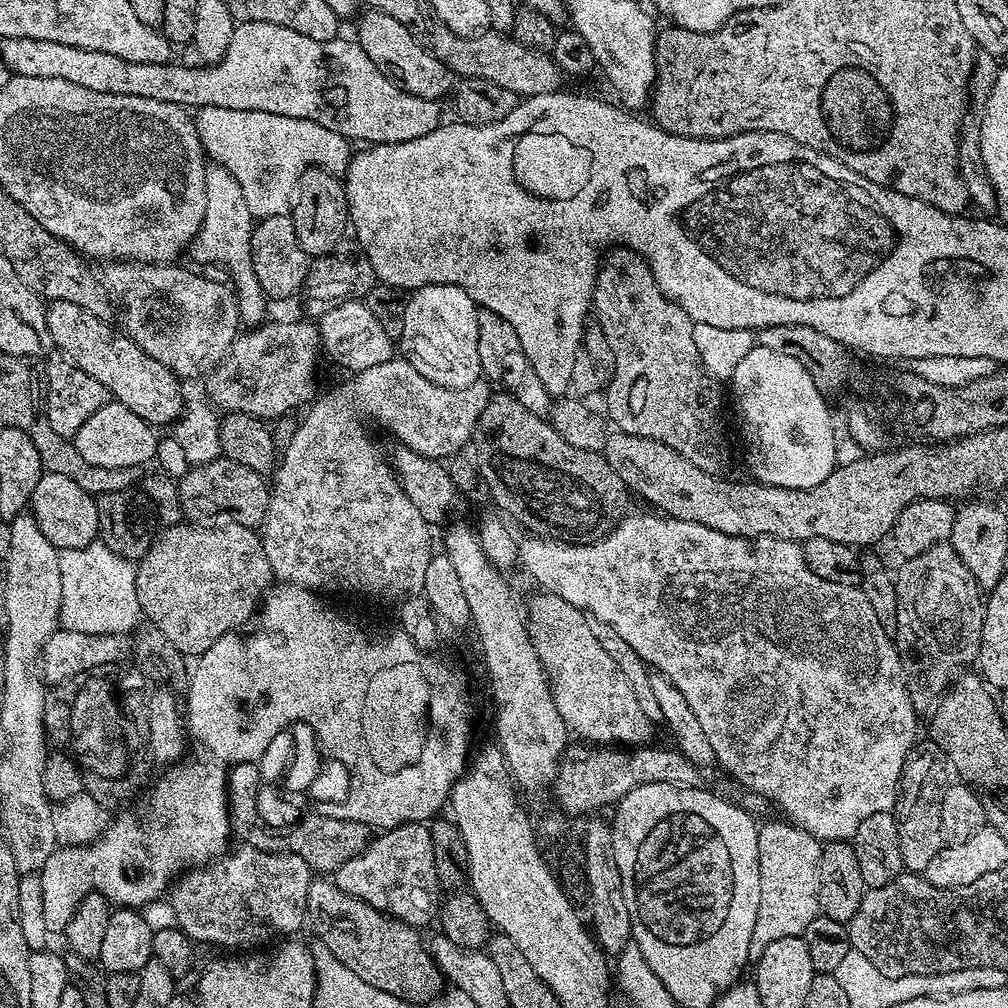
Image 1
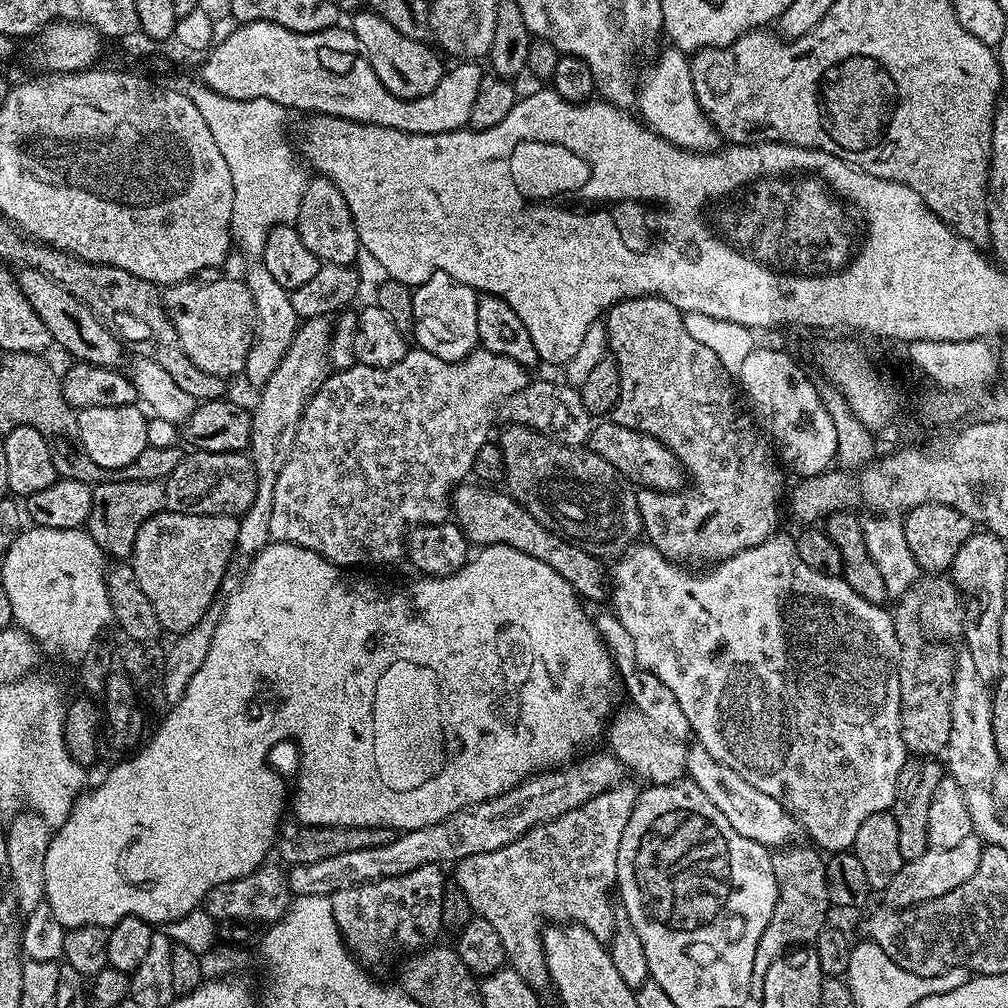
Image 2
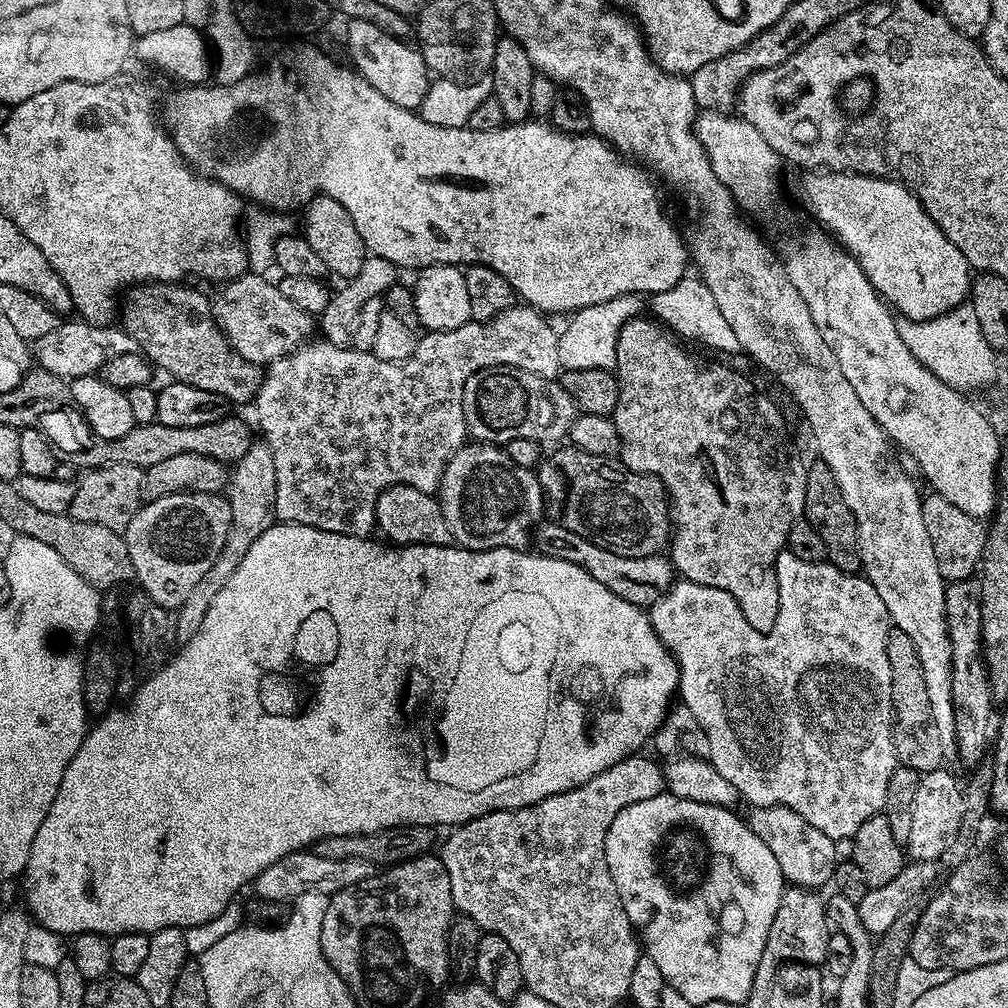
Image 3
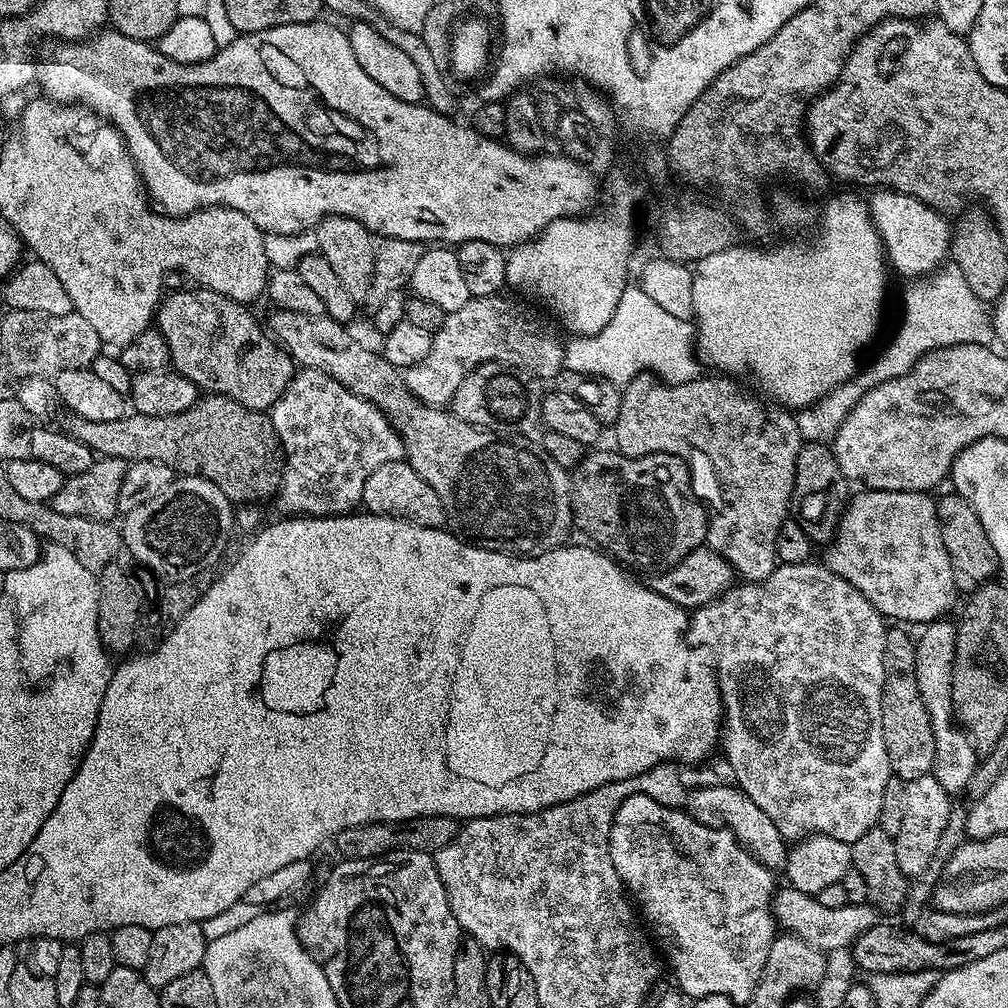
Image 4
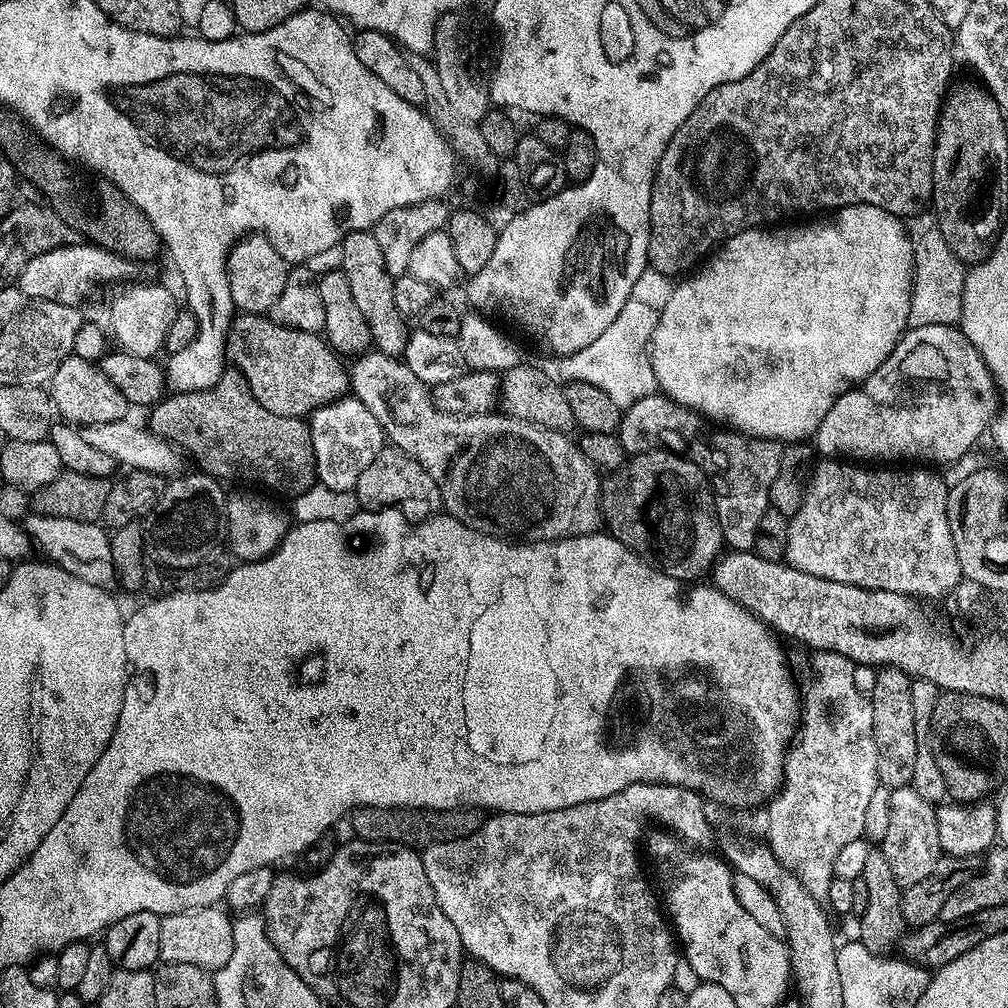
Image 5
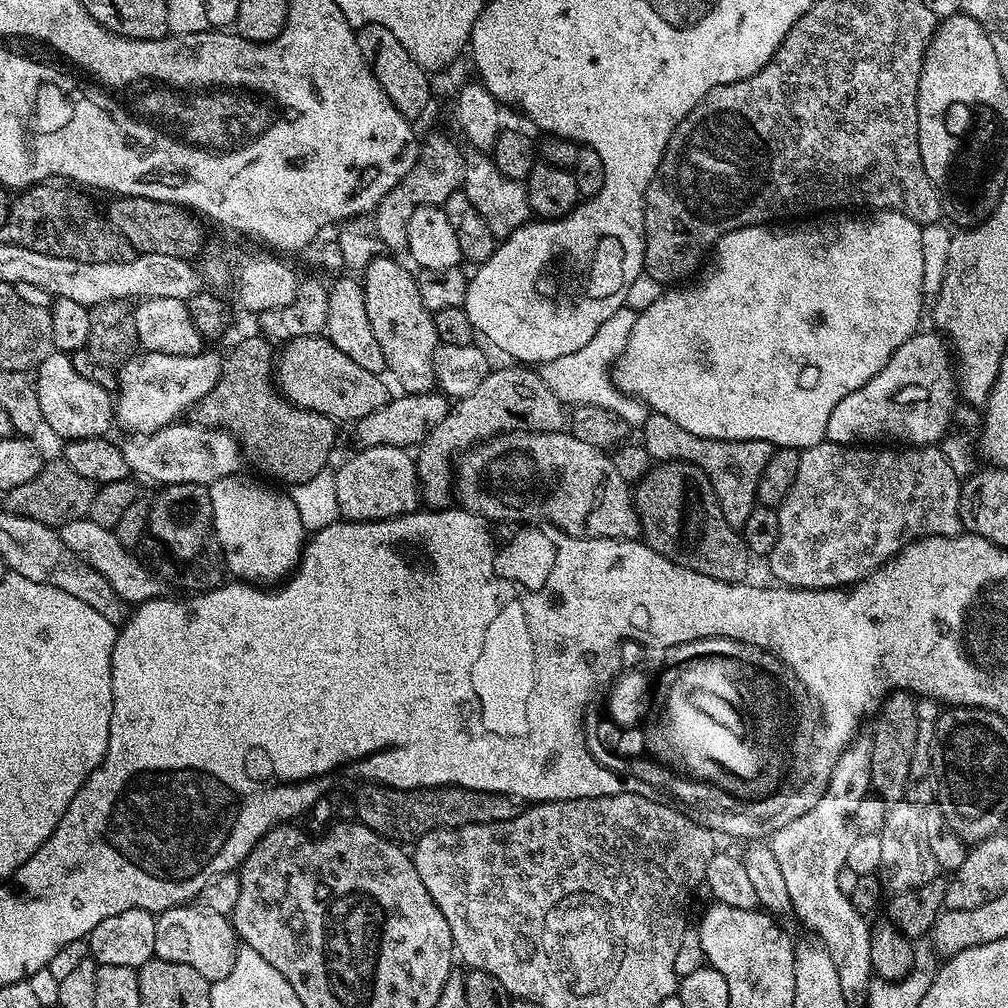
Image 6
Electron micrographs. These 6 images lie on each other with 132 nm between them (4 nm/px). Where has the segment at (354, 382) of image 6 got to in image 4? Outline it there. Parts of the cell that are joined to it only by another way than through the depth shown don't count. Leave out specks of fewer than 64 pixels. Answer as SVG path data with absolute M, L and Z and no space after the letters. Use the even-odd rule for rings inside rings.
M188 287L192 288L185 292L172 292L168 297L165 295L154 312L155 327L166 338L171 367L190 378L190 382L194 382L205 393L229 396L231 400L249 407L250 410L267 413L278 402L278 398L298 371L292 357L265 331L261 321L259 324L248 313L249 309L245 305L209 288Z

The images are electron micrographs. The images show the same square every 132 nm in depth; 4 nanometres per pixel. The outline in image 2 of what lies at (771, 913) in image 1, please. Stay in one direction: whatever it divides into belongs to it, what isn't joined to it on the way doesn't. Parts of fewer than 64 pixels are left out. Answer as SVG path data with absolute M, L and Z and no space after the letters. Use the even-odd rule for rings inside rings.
M787 846L772 852L774 878L778 882L778 902L774 902L774 914L770 914L770 922L766 922L762 938L758 938L758 950L754 950L754 970L750 974L748 995L756 1002L762 999L766 970L770 970L771 964L790 948L811 945L826 927L827 920L824 919L828 916L830 901L825 857L815 847L798 847Z

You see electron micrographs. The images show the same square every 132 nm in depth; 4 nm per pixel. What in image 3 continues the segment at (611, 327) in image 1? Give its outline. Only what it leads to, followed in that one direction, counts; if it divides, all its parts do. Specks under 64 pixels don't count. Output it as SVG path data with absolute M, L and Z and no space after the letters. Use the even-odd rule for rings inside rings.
M639 314L631 320L626 321L622 326L617 340L617 358L614 367L614 375L616 381L620 383L620 393L618 394L618 406L612 411L610 419L614 422L614 426L618 430L618 438L620 439L619 459L622 461L623 467L629 468L631 472L637 472L639 476L654 476L661 480L664 484L664 489L668 493L670 510L673 514L673 534L670 538L668 546L668 554L673 563L675 571L687 583L704 585L707 588L726 590L742 610L743 618L749 623L754 630L769 633L774 628L774 624L778 618L778 610L781 608L780 595L778 594L778 582L776 578L776 560L780 552L785 549L790 532L790 528L794 522L803 517L805 510L806 498L806 478L808 477L807 465L808 460L805 459L799 444L794 438L794 432L790 428L796 420L793 417L796 415L796 406L793 401L784 398L775 405L768 397L756 392L756 388L751 382L740 372L735 372L732 368L727 368L724 364L699 364L686 349L685 345L665 325L661 324L655 318L649 318L647 315ZM646 316L646 317L644 317ZM648 319L648 320L647 320ZM680 344L681 345L680 345ZM756 405L760 407L758 420L753 420L756 416ZM744 416L748 418L748 444L744 444L744 440L740 440L740 491L735 496L731 504L720 504L720 500L728 500L732 496L729 492L724 492L724 496L720 496L720 492L712 492L713 485L710 480L698 474L704 474L704 462L690 462L690 458L686 458L690 454L690 446L694 446L694 452L698 452L698 444L700 450L704 452L704 440L690 440L690 438L708 438L708 424L716 428L744 428ZM763 423L763 427L756 427L756 424ZM624 459L624 460L623 460Z

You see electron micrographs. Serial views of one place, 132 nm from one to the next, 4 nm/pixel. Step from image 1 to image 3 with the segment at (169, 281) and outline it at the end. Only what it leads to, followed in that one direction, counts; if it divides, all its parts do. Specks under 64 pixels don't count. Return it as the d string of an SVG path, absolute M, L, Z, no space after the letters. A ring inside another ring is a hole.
M245 274L237 280L227 281L214 296L214 315L229 344L242 358L261 366L295 352L314 332L314 317L298 310L288 301L282 290L260 274Z

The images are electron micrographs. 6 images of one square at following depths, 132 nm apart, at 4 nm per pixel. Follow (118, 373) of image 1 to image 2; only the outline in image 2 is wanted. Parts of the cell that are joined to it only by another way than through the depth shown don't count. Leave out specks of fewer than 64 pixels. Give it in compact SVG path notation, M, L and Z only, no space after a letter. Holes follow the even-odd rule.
M21 267L16 281L22 294L26 294L26 302L30 302L38 318L42 318L53 341L57 345L60 343L70 355L76 356L72 358L85 364L106 368L115 368L120 364L120 344L116 341L117 333L104 321L99 320L86 305L78 302L78 298L70 294L70 290L66 290L61 284L42 274L42 270L33 268Z

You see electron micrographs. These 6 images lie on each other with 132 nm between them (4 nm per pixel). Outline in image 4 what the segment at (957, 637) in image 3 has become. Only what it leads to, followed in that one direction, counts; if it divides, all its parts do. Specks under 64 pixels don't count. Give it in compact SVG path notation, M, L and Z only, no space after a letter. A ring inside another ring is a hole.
M948 618L932 620L923 625L921 636L915 637L916 642L916 681L922 694L922 702L926 706L926 714L930 714L930 726L934 730L934 766L931 776L942 782L942 788L950 794L957 794L966 786L967 780L975 772L978 763L978 753L968 739L968 733L960 727L956 712L952 708L952 667L956 657L956 624Z

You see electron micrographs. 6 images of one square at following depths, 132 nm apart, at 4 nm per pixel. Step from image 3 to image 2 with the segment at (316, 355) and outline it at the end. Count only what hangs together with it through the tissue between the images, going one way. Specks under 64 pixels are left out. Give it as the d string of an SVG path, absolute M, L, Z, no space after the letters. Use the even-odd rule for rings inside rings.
M252 262L248 273L242 276L245 284L248 285L252 301L256 307L256 319L254 321L254 335L252 337L252 348L248 351L248 357L244 363L243 375L256 390L263 388L264 384L272 377L276 367L282 362L292 340L296 336L298 317L292 298L287 288L278 286L274 278L270 278L270 270L262 262ZM417 347L409 350L402 362L389 368L371 368L356 362L351 368L333 371L310 398L300 419L290 458L286 458L286 466L282 466L282 474L278 474L278 482L274 486L274 510L270 514L271 539L281 544L297 544L314 550L319 556L325 556L330 563L338 564L344 570L355 569L352 568L355 564L392 564L395 560L403 561L406 556L406 537L410 529L421 524L439 524L449 515L452 493L473 475L478 452L484 444L489 443L488 431L492 428L492 419L496 412L498 416L498 405L530 383L528 372L525 365L505 356L496 356L492 352L474 350L464 360L453 362L423 352Z

